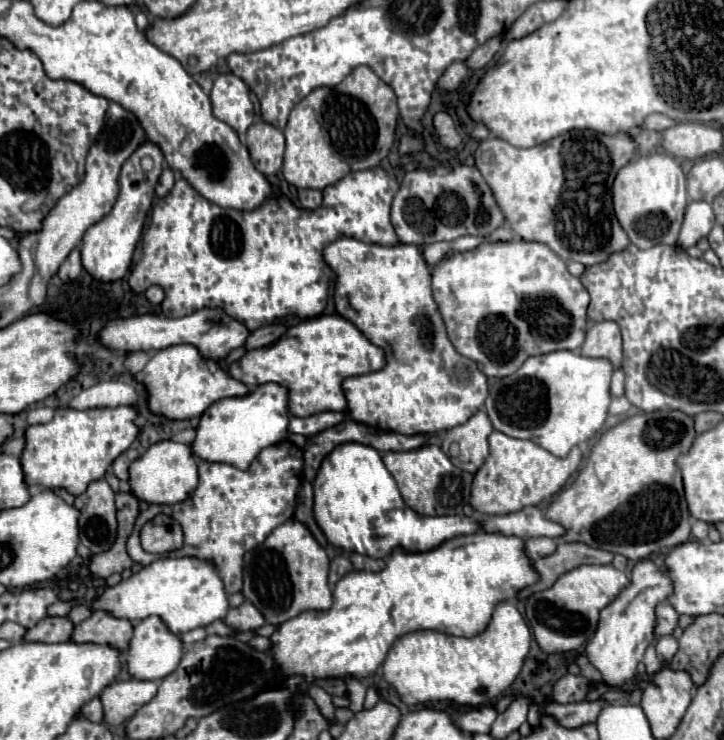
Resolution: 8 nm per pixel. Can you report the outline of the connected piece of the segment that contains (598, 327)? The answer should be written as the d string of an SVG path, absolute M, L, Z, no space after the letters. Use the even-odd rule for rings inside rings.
M594 323L586 331L586 341L580 347L584 357L608 359L614 369L622 365L622 337L616 323Z

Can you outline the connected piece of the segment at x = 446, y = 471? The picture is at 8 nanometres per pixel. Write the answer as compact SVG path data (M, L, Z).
M434 443L412 451L388 451L382 459L386 469L396 479L406 505L422 515L460 515L470 499L472 473L454 467L444 451Z

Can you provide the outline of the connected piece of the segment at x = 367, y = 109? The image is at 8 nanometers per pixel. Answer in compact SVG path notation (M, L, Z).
M356 67L340 85L314 89L292 109L284 129L284 179L298 189L324 189L352 171L380 165L394 143L396 123L394 89L370 67Z

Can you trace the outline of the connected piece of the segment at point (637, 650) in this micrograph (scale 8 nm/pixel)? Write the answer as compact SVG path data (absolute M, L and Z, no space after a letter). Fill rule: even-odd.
M640 561L632 569L630 585L618 595L614 603L602 609L600 623L586 645L586 657L588 661L602 673L602 683L610 689L622 689L628 679L636 673L638 663L644 657L646 647L650 645L654 637L654 607L660 601L666 601L672 593L670 579L662 573L662 569L656 569L652 561Z

